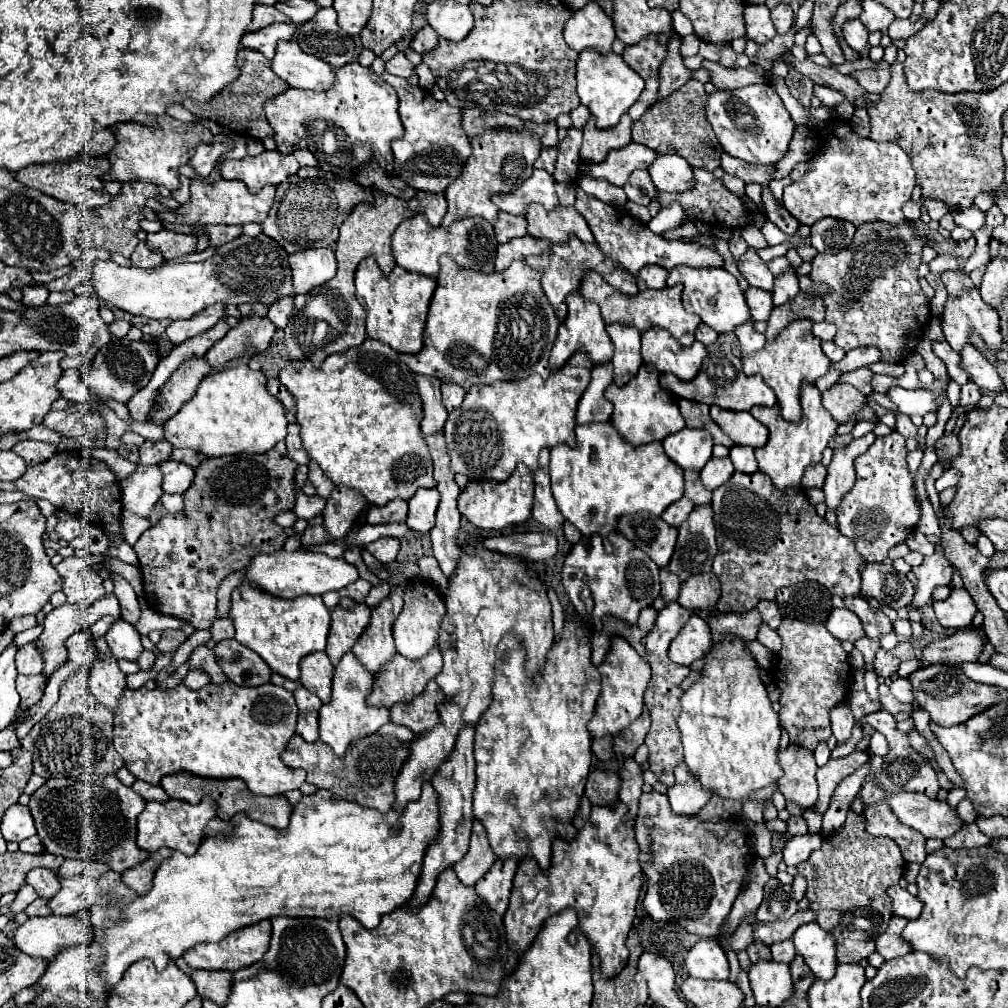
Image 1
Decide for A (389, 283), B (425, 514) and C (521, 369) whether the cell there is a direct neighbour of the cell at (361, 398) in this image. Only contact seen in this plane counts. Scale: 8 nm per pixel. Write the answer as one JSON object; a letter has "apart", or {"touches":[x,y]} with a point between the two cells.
{"A":{"touches":[385,344]},"B":{"touches":[418,489]},"C":{"touches":[405,364]}}

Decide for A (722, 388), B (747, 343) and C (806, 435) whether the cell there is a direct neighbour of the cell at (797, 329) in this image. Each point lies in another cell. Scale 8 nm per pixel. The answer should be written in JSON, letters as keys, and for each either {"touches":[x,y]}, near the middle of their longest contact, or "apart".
{"A":{"touches":[762,380]},"B":{"touches":[756,351]},"C":{"touches":[800,405]}}

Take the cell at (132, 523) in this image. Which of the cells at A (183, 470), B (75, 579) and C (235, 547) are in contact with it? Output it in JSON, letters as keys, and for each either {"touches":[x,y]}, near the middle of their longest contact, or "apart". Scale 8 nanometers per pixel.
{"A":"apart","B":"apart","C":{"touches":[141,534]}}

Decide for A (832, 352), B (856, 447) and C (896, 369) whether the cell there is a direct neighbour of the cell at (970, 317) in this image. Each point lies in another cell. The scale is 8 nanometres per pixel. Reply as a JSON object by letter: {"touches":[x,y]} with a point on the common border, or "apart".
{"A":"apart","B":"apart","C":"apart"}

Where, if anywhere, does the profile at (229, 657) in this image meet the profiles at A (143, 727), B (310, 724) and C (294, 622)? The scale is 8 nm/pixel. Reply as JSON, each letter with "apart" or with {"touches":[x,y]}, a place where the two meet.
{"A":{"touches":[248,686]},"B":"apart","C":{"touches":[254,652]}}

